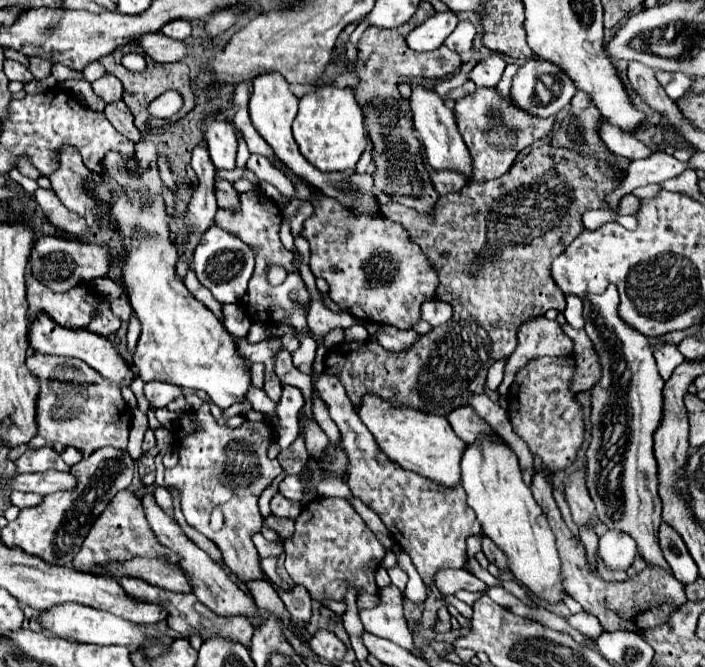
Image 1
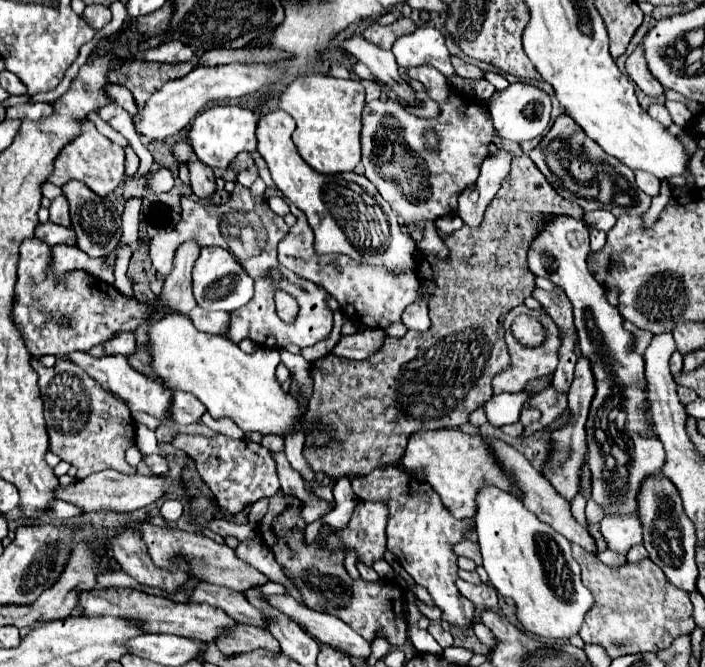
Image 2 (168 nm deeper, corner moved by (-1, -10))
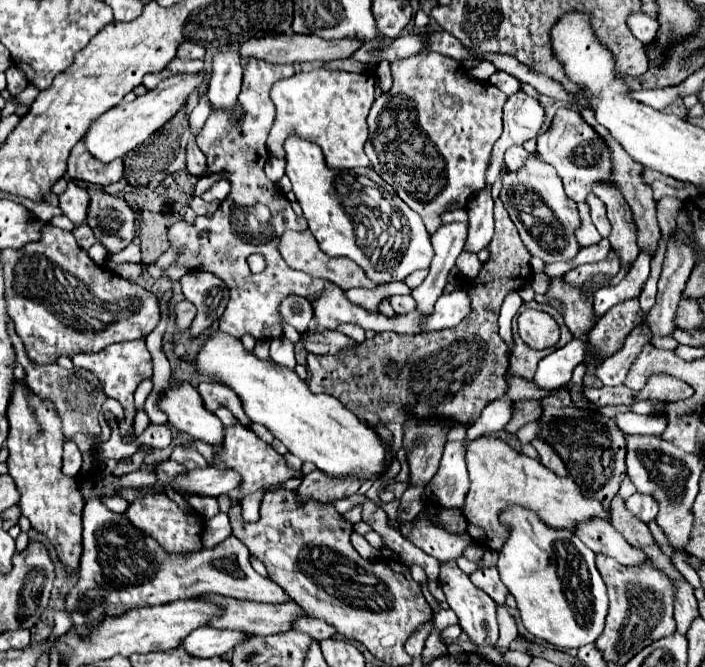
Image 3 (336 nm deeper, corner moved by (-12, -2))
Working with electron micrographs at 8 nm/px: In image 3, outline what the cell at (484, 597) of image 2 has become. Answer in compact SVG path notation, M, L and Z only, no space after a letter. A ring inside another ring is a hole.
M480 568L470 574L470 580L476 588L484 590L496 604L504 604L508 588L502 584L496 568Z

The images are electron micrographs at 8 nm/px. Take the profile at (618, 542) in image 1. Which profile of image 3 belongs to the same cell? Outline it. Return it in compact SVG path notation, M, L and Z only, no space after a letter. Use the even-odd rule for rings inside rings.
M634 494L634 496L630 496L628 500L624 500L624 504L626 504L626 508L636 516L636 518L640 518L644 524L648 524L648 522L652 522L654 518L656 518L656 514L658 514L658 508L656 508L656 500L652 498L652 496L646 496L646 494Z

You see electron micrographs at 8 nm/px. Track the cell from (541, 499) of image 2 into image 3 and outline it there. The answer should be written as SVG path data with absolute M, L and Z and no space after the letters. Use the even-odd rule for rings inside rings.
M588 518L584 522L578 522L574 534L578 534L590 550L612 556L616 562L624 566L638 566L640 562L648 560L644 552L630 546L608 520Z

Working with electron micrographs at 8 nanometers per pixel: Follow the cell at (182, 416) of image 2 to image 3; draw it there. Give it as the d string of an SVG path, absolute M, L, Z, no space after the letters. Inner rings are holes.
M202 382L202 384L198 384L198 394L202 396L206 410L216 412L220 406L224 406L230 412L234 412L242 424L250 426L248 416L244 414L242 406L240 406L240 398L236 398L236 394L232 394L232 390L228 390L226 386L220 386L218 382Z

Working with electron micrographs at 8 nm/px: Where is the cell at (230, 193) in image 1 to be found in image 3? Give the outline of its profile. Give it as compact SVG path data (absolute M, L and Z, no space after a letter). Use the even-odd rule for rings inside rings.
M190 142L186 146L186 162L188 162L188 172L194 174L196 178L202 178L208 170L208 164L206 164L206 156L198 150L198 146L194 142Z

